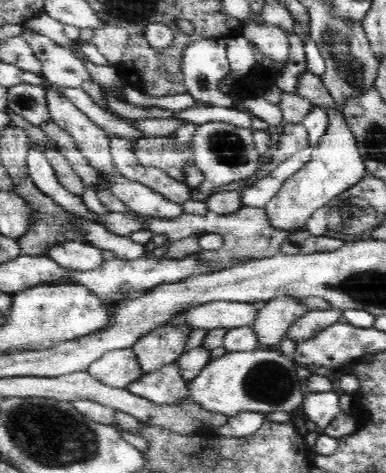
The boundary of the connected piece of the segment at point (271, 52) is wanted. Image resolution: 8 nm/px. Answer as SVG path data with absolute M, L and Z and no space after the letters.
M253 22L242 28L242 35L261 53L276 63L284 63L289 56L287 31L275 24L255 25Z

